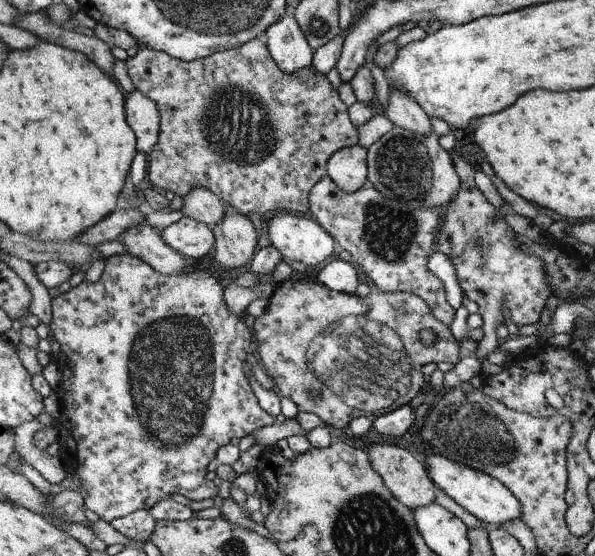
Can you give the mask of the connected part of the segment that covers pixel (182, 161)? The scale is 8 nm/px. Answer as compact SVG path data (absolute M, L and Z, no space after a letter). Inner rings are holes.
M261 37L251 39L242 46L216 52L208 57L185 62L168 55L167 52L140 47L134 57L125 57L126 69L136 90L154 100L162 115L162 133L158 143L146 154L148 179L154 187L163 191L173 191L184 197L195 188L204 188L217 195L223 203L230 204L244 215L259 213L260 216L268 211L287 211L295 214L310 211L310 193L316 183L327 173L330 159L339 150L355 146L359 143L357 127L351 122L350 109L340 99L339 90L334 89L326 75L318 71L313 65L286 73L272 57L270 48Z

